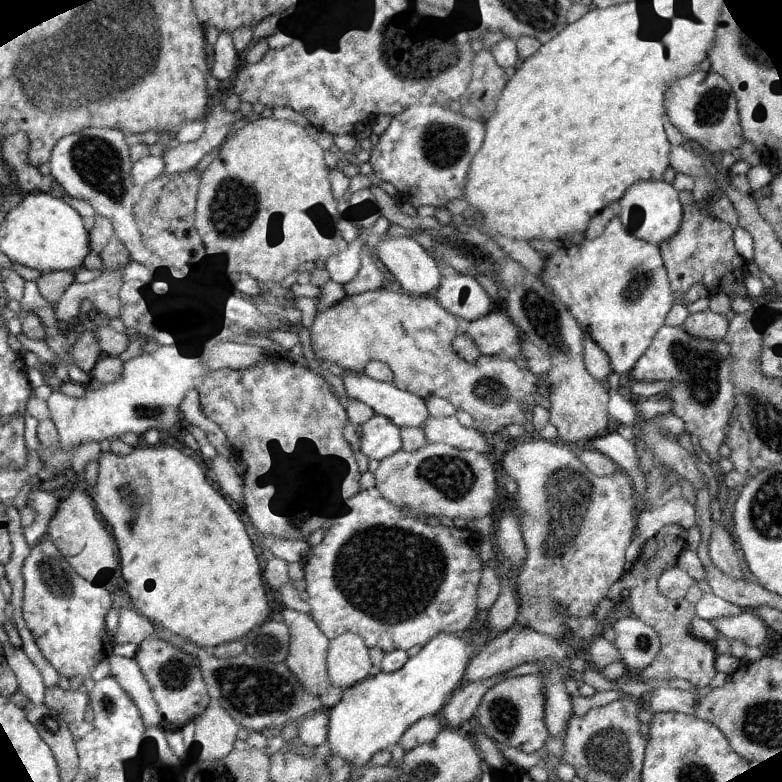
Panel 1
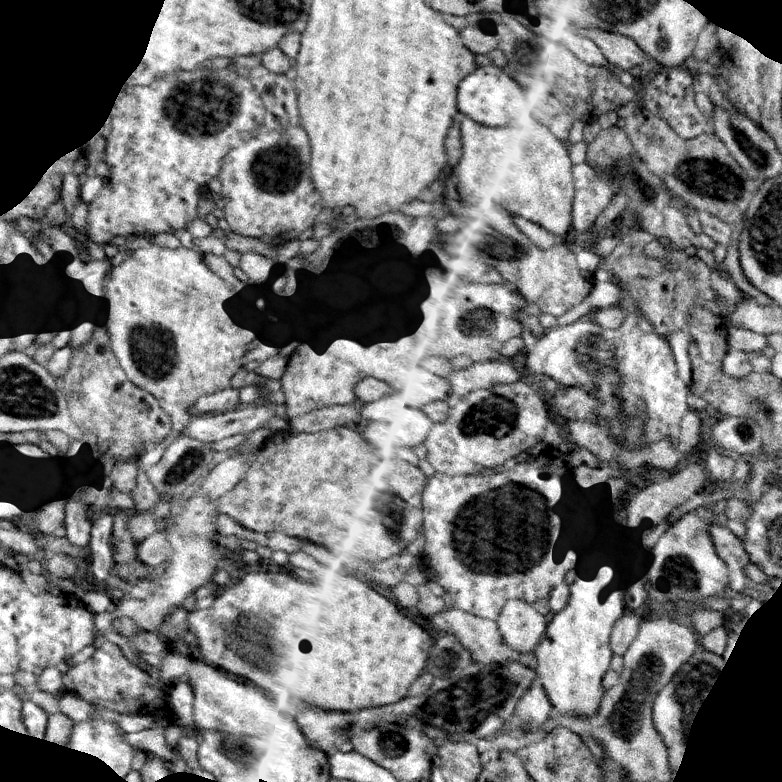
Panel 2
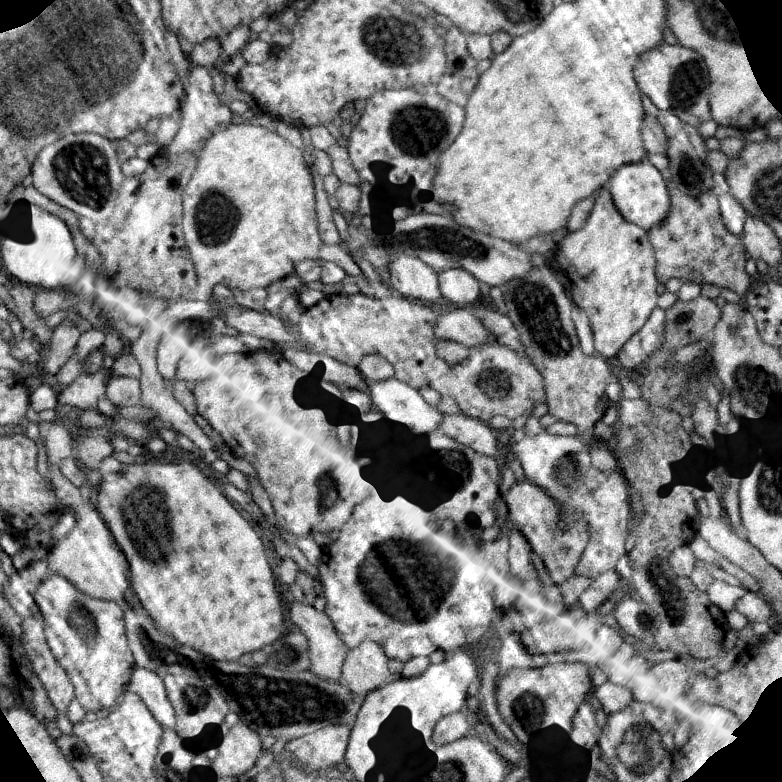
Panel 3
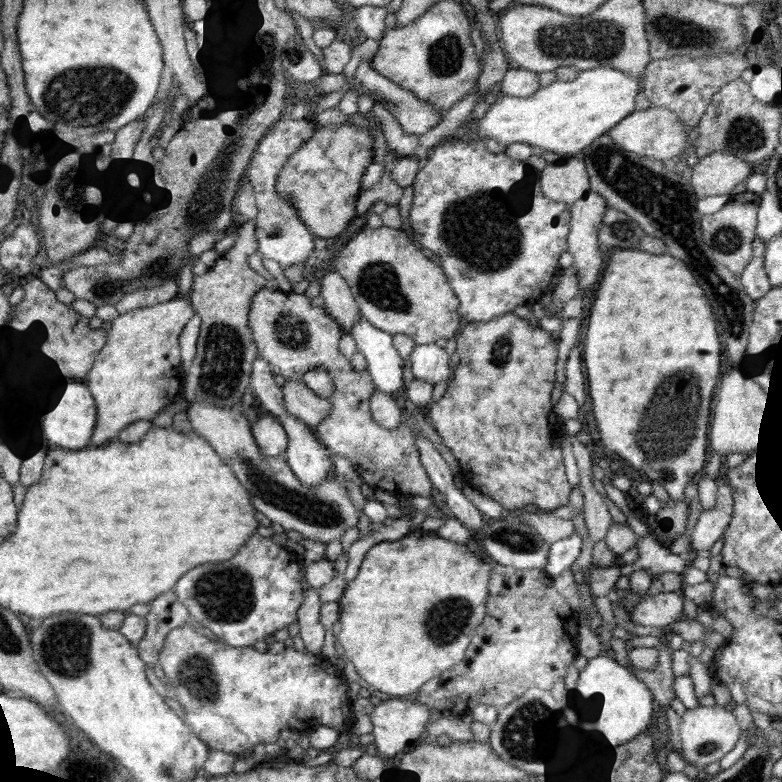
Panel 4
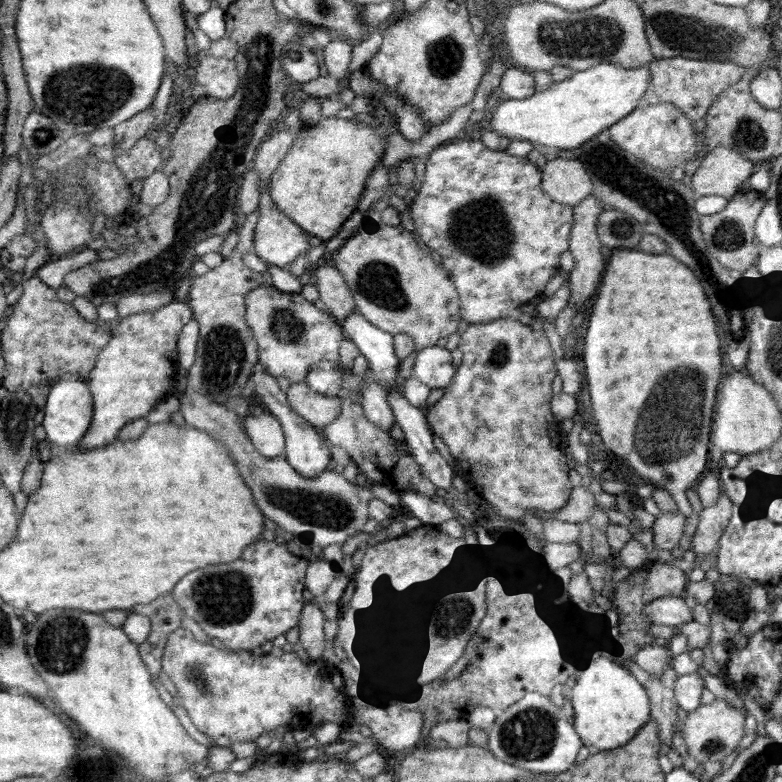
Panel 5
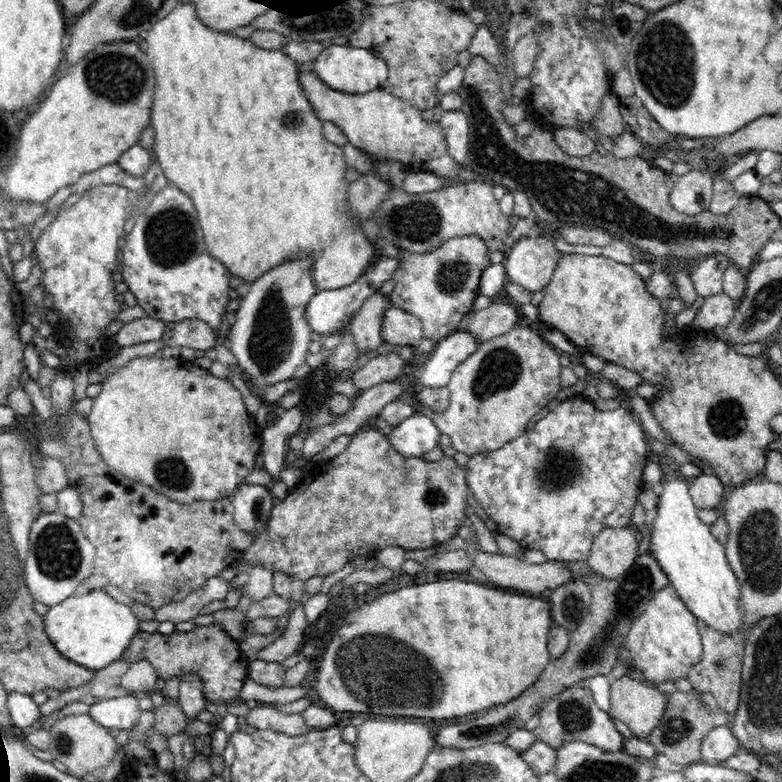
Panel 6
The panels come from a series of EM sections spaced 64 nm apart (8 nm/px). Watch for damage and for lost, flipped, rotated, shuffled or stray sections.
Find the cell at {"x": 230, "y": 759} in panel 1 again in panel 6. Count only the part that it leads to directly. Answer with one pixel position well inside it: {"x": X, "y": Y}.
{"x": 685, "y": 720}

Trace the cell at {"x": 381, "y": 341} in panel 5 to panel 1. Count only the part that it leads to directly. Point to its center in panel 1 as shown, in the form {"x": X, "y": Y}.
{"x": 402, "y": 409}

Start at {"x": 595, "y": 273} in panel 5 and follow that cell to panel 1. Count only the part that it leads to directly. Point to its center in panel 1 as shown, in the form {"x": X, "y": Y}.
{"x": 308, "y": 645}

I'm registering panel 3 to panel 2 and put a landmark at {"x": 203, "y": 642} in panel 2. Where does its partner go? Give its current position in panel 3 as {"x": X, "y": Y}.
{"x": 109, "y": 494}

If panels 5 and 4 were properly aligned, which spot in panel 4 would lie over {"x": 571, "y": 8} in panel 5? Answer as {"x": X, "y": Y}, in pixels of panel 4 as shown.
{"x": 571, "y": 8}

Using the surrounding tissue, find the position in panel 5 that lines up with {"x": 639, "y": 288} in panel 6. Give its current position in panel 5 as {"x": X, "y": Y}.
{"x": 307, "y": 136}

